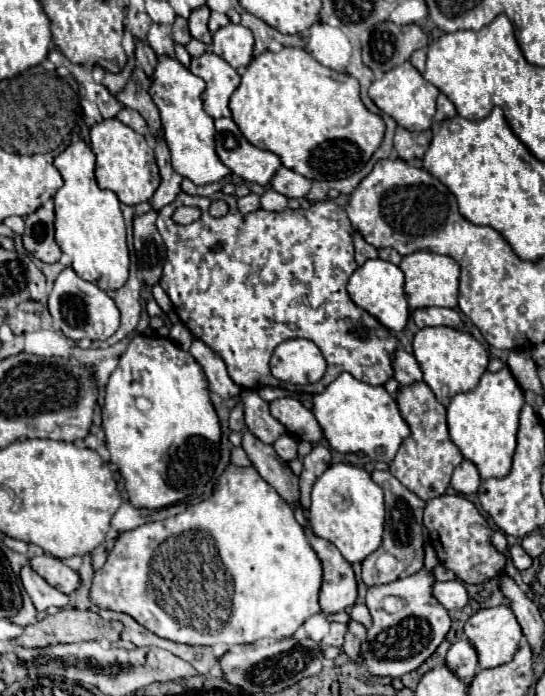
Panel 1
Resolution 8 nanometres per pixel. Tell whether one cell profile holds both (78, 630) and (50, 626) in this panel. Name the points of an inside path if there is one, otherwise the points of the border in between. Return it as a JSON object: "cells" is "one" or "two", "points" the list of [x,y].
{"cells":"one","points":[[64,625]]}

